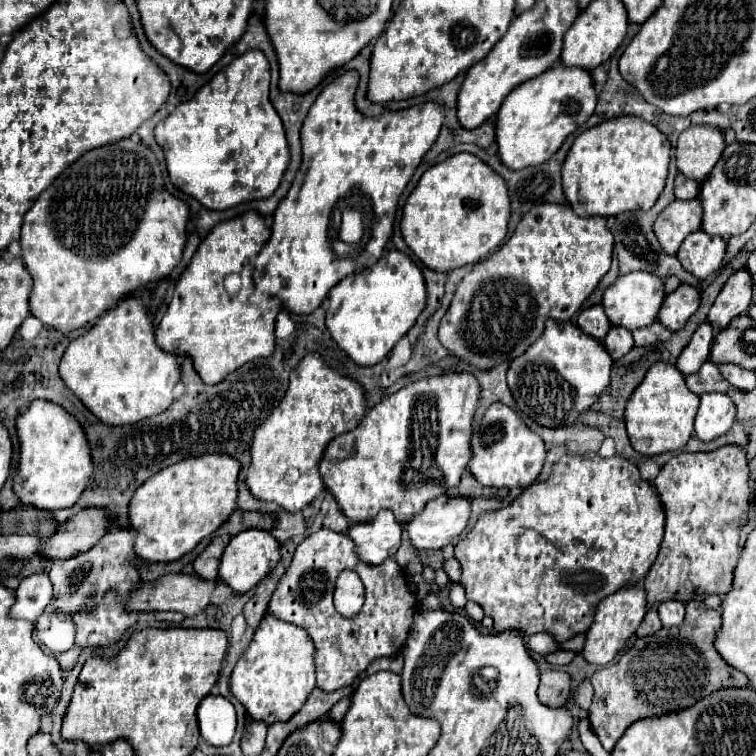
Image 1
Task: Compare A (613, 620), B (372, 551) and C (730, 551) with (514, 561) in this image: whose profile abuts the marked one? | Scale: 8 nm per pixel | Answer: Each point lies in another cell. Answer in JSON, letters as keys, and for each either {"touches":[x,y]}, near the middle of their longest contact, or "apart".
{"A":{"touches":[606,598]},"B":"apart","C":{"touches":[663,529]}}

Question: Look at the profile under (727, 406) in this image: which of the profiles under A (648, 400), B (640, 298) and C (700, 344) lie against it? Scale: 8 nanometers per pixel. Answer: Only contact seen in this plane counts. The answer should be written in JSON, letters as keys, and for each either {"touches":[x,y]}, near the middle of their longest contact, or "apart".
{"A":{"touches":[696,415]},"B":"apart","C":"apart"}

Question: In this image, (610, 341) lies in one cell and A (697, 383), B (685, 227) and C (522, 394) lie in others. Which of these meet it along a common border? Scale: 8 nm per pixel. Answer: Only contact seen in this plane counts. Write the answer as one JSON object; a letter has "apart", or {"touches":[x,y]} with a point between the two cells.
{"A":"apart","B":"apart","C":{"touches":[607,351]}}

